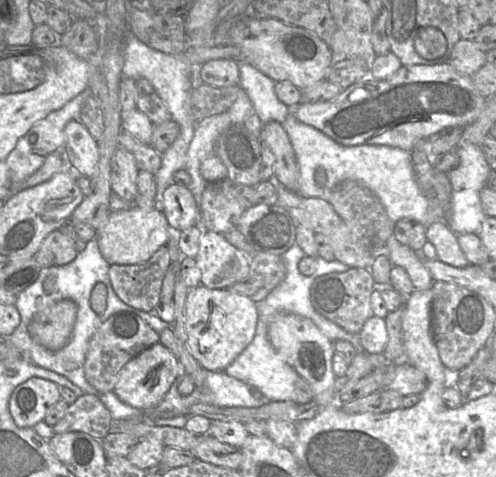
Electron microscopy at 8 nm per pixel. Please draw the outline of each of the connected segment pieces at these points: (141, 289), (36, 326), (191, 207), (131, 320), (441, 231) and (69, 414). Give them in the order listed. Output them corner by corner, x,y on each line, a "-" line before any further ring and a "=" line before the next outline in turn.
167,246
160,247
143,263
110,265
109,278
113,291
126,304
153,312
160,301
163,280
170,266
=
63,299
39,311
28,325
28,332
34,341
49,350
57,351
70,340
76,317
76,303
=
171,184
162,195
158,194
158,204
173,233
199,226
199,208
188,188
=
120,311
111,315
91,337
84,363
86,380
98,391
113,391
122,367
145,349
160,342
160,334
138,315
=
438,221
426,227
426,237
435,247
437,259
440,261
456,268
470,265
458,244
457,234
445,221
=
83,394
69,405
64,417
53,426
55,434
84,432
97,440
110,433
111,414
100,398

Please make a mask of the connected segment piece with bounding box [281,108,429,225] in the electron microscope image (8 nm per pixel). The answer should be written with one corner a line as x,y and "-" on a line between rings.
291,110
281,125
290,139
299,166
297,194
327,201
336,184
357,180
378,197
393,223
410,219
425,224
429,202
415,181
411,151
385,145
343,146
316,128
300,122

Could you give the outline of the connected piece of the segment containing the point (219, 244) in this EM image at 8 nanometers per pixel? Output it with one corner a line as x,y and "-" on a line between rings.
203,231
195,260
201,284
210,289
227,289
250,270
249,256
213,231

